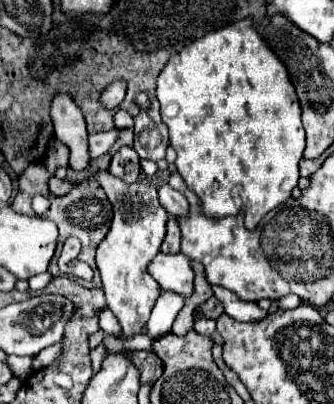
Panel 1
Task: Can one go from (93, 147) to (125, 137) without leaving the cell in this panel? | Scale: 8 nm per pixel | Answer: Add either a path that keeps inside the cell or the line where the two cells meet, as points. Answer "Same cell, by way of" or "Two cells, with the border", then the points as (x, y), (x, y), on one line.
Two cells, with the border (109, 152), (110, 147), (112, 147), (112, 145), (116, 142), (119, 130)

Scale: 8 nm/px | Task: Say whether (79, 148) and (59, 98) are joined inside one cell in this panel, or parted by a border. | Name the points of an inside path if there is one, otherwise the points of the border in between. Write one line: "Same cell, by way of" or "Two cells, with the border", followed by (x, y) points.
Same cell, by way of (61, 121)

